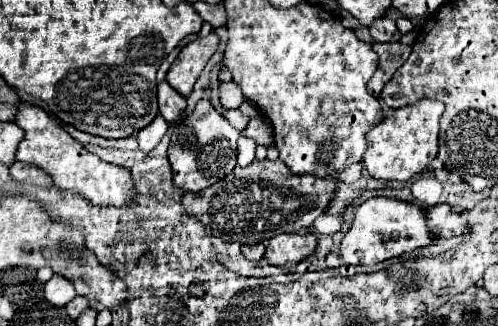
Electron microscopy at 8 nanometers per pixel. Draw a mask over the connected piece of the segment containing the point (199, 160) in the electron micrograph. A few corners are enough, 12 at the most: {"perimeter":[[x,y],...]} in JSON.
{"perimeter":[[200,99],[172,133],[172,183],[204,191],[236,167],[238,129]]}

